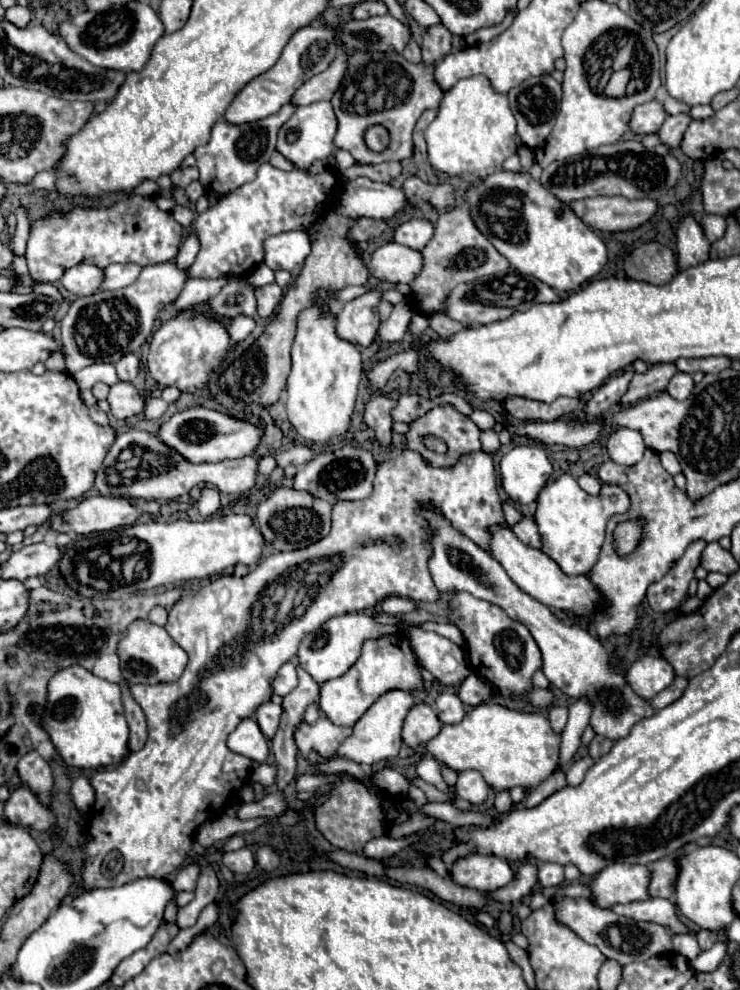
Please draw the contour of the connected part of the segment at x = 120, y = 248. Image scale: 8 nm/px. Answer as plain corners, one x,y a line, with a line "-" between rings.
129,196
109,208
71,206
67,212
49,212
31,224
27,240
29,276
37,282
57,282
63,272
75,264
87,262
99,268
115,262
135,262
149,266
173,260
183,238
181,224
171,212
161,210
153,196

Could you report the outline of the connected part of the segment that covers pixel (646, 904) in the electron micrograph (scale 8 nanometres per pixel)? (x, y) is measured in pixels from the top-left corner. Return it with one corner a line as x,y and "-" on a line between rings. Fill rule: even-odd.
647,898
643,902
629,902
623,906
613,906
617,914
623,914
627,918
635,920
645,920
645,922
655,922
665,928
669,928
673,934
693,934
691,928
687,928
679,918
675,904
665,898

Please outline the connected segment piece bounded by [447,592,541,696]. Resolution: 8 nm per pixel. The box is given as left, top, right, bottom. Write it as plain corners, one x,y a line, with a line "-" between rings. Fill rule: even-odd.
455,592
449,600
449,618
463,636
467,646
471,670
485,678
491,686
495,686
503,696
523,694
523,690
531,690
531,676
537,668
541,668
539,646
531,638
531,632
521,622
515,622
507,616
507,612
487,600
475,598
467,592

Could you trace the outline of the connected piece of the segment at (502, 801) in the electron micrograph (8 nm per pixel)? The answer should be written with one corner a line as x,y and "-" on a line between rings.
509,790
499,792
499,794
495,796
495,810
497,810
499,814
505,814
505,812
509,812
511,808
513,808
513,800
511,800
511,796
509,796

